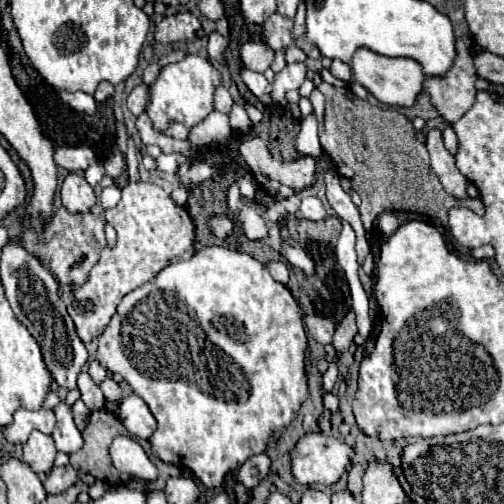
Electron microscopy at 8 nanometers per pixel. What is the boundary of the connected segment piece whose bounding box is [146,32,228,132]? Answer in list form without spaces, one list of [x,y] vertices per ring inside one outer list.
[[[212,32],[208,36],[208,46],[206,46],[208,56],[206,58],[188,54],[184,60],[166,64],[162,68],[156,82],[150,86],[150,102],[148,102],[148,110],[146,110],[146,114],[152,118],[154,128],[158,128],[162,132],[162,124],[166,124],[170,120],[182,122],[186,128],[190,128],[214,110],[212,92],[214,92],[214,86],[220,84],[220,72],[212,66],[212,62],[226,66],[226,60],[224,60],[226,46],[228,46],[228,40],[222,34]]]

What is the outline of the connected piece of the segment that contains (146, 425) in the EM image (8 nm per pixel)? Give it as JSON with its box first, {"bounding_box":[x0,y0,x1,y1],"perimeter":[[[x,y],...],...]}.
{"bounding_box":[120,394,156,440],"perimeter":[[[130,394],[122,400],[120,420],[130,434],[136,434],[142,440],[148,440],[150,434],[156,430],[156,420],[138,394]]]}

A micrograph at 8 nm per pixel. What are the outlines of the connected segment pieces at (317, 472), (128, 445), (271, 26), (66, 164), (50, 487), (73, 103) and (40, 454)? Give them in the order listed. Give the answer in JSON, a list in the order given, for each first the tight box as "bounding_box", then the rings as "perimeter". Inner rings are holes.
[{"bounding_box":[292,432,354,486],"perimeter":[[[310,432],[310,434],[304,434],[298,444],[296,444],[296,450],[292,452],[292,474],[294,478],[300,482],[300,484],[326,484],[326,486],[332,486],[340,480],[340,476],[348,470],[352,458],[354,458],[354,448],[348,446],[346,442],[334,438],[334,436],[324,436],[324,434],[316,434],[316,432]]]},{"bounding_box":[110,436,158,482],"perimeter":[[[116,436],[112,440],[110,456],[114,466],[132,478],[138,478],[142,482],[154,482],[158,476],[156,466],[146,456],[142,446],[128,436]]]},{"bounding_box":[264,14,294,50],"perimeter":[[[272,14],[266,22],[264,22],[264,34],[266,34],[266,44],[272,50],[286,50],[288,46],[292,46],[292,26],[294,22],[286,16],[280,14]]]},{"bounding_box":[54,146,96,174],"perimeter":[[[62,146],[62,148],[56,148],[54,160],[58,166],[66,168],[68,172],[78,174],[78,172],[84,172],[96,160],[96,154],[88,146]]]},{"bounding_box":[44,466,80,494],"perimeter":[[[62,466],[62,468],[54,468],[44,482],[44,488],[48,494],[62,494],[66,492],[70,486],[76,486],[80,482],[78,472],[72,466]]]},{"bounding_box":[58,90,96,114],"perimeter":[[[60,90],[58,96],[62,98],[64,104],[68,104],[76,112],[84,112],[84,114],[94,114],[96,112],[96,102],[86,92],[66,92],[66,90]]]},{"bounding_box":[24,430,56,474],"perimeter":[[[34,430],[24,444],[24,462],[36,472],[48,474],[54,468],[54,458],[56,458],[56,448],[54,440],[38,430]]]}]

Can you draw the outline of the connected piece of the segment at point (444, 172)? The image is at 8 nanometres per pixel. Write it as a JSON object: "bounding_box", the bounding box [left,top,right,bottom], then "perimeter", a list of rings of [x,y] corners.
{"bounding_box":[426,130,470,200],"perimeter":[[[430,130],[428,132],[428,140],[426,140],[426,148],[430,154],[430,166],[436,172],[440,184],[444,186],[444,190],[458,198],[458,200],[466,200],[470,198],[466,188],[468,188],[468,178],[458,170],[454,156],[444,148],[442,142],[442,134],[438,130]]]}

